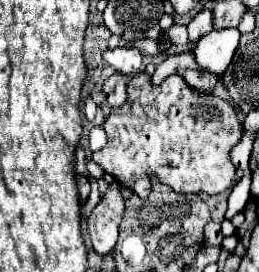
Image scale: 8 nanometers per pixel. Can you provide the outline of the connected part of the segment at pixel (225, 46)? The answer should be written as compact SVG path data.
M236 28L212 30L210 34L202 36L194 48L198 66L204 72L222 76L234 58L238 40L240 40L240 32Z

